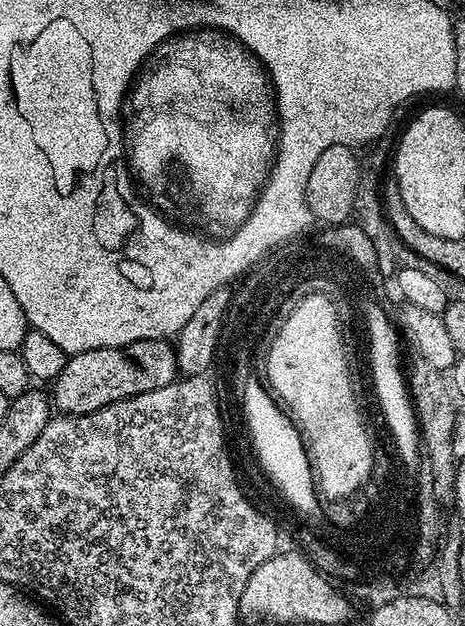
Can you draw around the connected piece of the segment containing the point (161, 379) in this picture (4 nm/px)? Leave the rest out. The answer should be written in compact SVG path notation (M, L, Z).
M154 338L137 340L128 346L93 348L68 357L61 376L53 383L53 406L63 416L97 412L117 400L153 392L153 388L165 388L165 384L173 384L179 377L179 361L170 341Z

